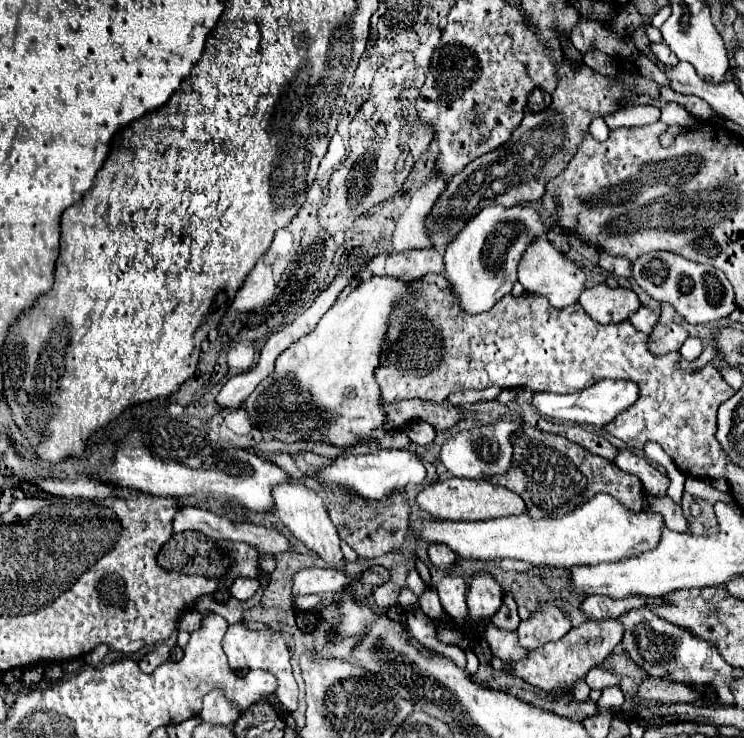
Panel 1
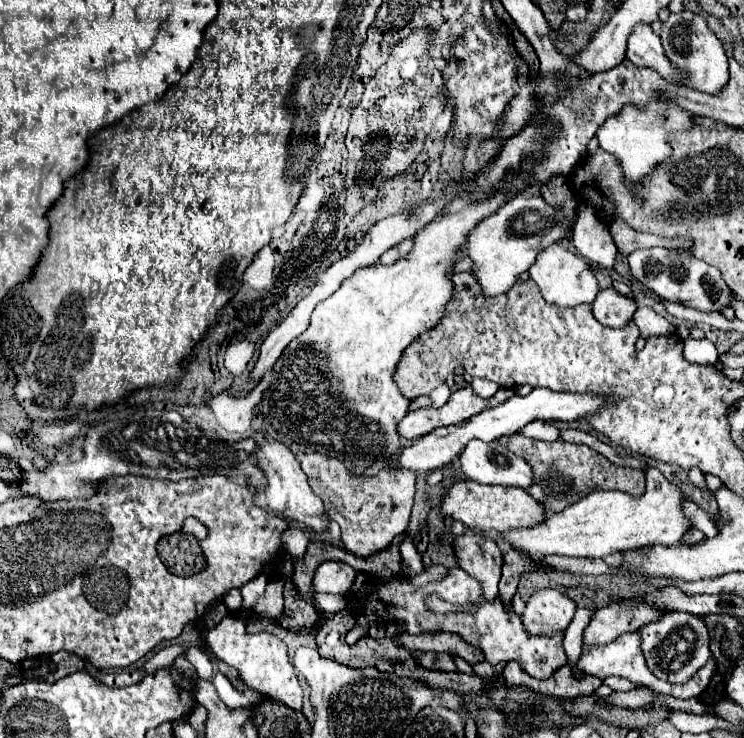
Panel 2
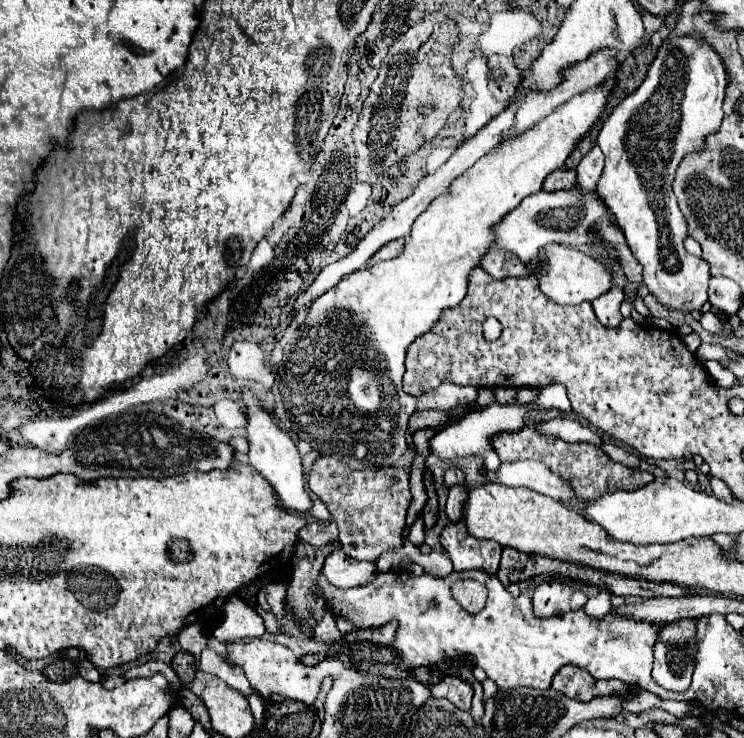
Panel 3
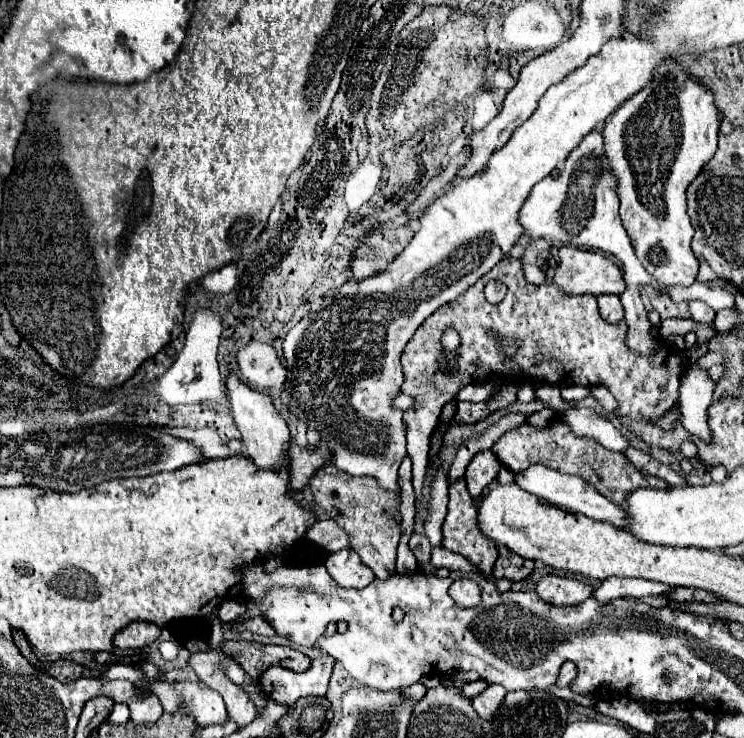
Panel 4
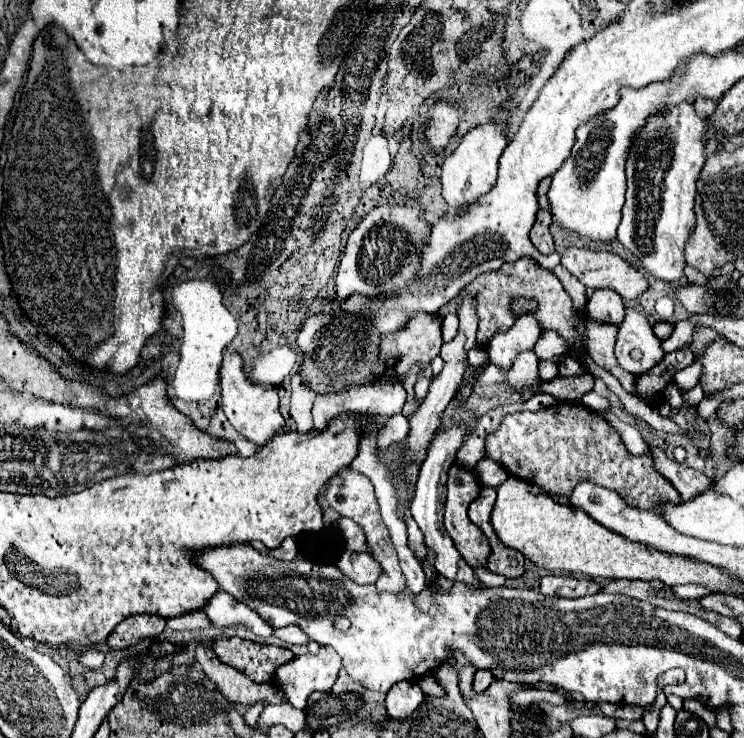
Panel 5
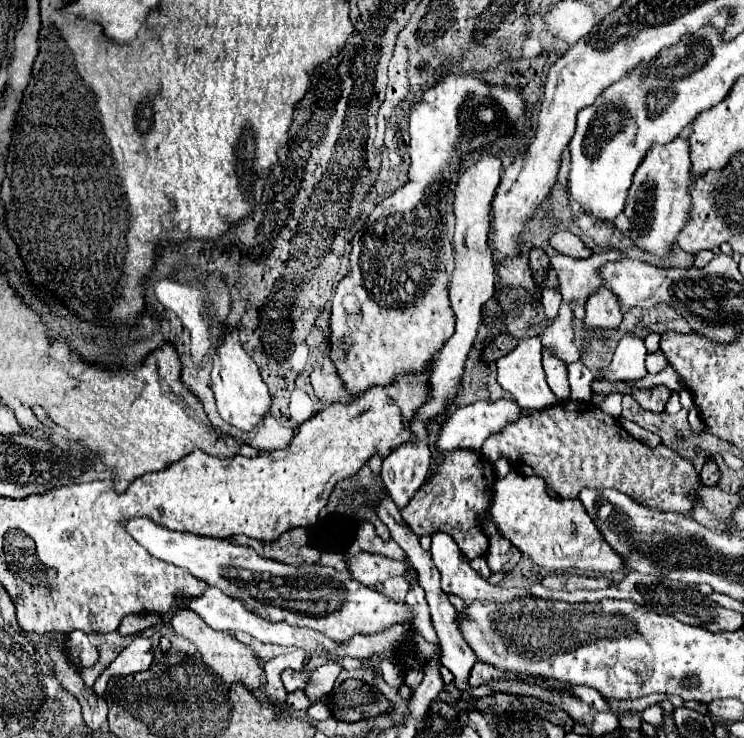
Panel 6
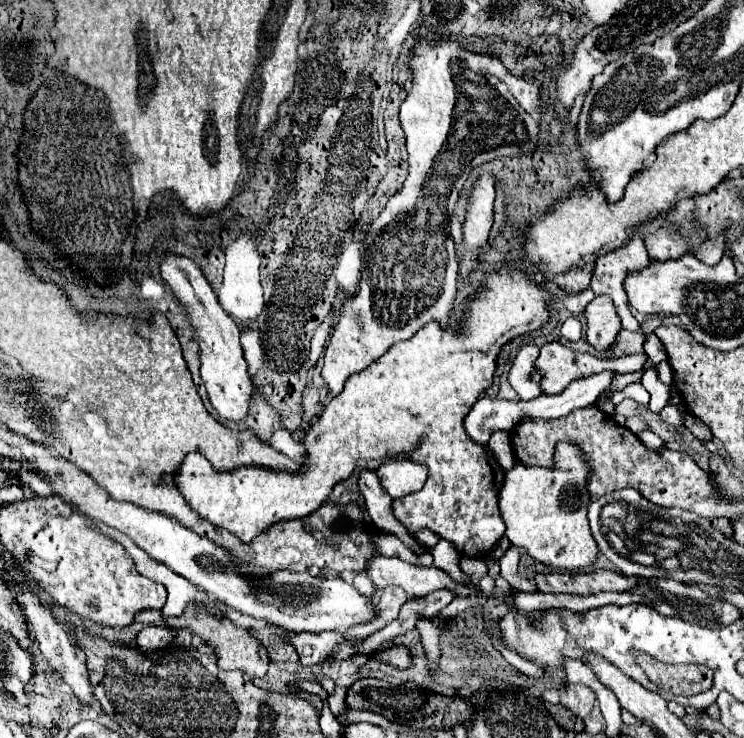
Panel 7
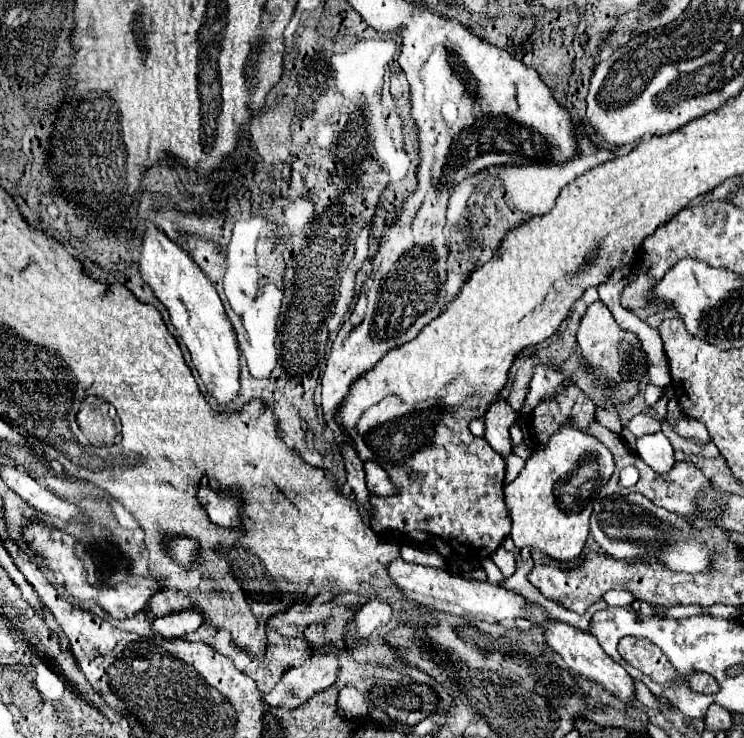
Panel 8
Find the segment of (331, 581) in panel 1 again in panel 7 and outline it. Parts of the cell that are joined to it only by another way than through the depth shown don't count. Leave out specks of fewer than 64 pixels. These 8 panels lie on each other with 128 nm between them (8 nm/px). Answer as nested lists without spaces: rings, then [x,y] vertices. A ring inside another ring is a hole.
[[[376,556],[368,564],[366,572],[378,588],[386,588],[394,584],[394,586],[400,586],[408,594],[408,598],[426,596],[440,588],[446,588],[462,598],[480,596],[480,588],[476,588],[474,584],[458,584],[444,570],[436,566],[424,568],[424,566],[412,566],[404,560]]]

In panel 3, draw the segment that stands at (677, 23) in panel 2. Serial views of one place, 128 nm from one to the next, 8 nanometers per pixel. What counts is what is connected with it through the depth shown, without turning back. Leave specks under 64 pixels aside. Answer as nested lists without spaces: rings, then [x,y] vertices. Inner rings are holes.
[[[692,36],[668,38],[658,50],[656,60],[650,64],[644,82],[614,108],[596,140],[606,158],[604,172],[598,182],[598,194],[616,216],[634,256],[638,256],[640,264],[644,266],[644,284],[650,294],[654,294],[660,304],[682,312],[700,310],[708,300],[710,266],[706,260],[690,256],[684,248],[688,224],[678,208],[676,196],[672,192],[672,182],[682,158],[686,154],[702,152],[706,138],[718,132],[724,118],[722,102],[726,96],[726,86],[728,78],[722,60],[706,42]]]

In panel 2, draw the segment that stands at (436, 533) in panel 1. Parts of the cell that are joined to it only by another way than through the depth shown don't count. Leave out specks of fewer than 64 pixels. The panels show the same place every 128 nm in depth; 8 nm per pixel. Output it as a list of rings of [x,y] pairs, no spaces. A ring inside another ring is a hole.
[[[648,468],[646,470],[646,492],[642,496],[627,496],[618,490],[595,490],[582,498],[578,504],[568,506],[560,514],[552,514],[550,518],[544,520],[544,524],[528,530],[512,530],[504,534],[504,540],[512,544],[512,548],[536,556],[536,554],[564,554],[564,556],[588,556],[588,558],[602,558],[614,552],[626,552],[634,548],[644,548],[644,546],[672,546],[680,542],[684,532],[688,532],[694,524],[692,520],[682,512],[682,502],[686,496],[682,490],[674,484],[670,484],[660,470]]]

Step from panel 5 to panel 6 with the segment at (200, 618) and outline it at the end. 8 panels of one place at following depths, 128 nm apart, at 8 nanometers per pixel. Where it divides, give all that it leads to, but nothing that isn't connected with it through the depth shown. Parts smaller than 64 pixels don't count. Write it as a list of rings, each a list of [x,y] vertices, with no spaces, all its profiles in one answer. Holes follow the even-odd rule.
[[[178,612],[172,618],[170,624],[172,624],[176,634],[180,634],[180,636],[184,636],[190,642],[196,644],[196,648],[202,654],[202,660],[212,670],[216,670],[220,674],[220,678],[224,678],[224,682],[242,682],[242,684],[248,684],[248,688],[252,688],[252,690],[256,690],[256,688],[260,688],[264,684],[266,674],[264,674],[264,668],[262,668],[258,656],[248,646],[244,646],[242,642],[232,638],[228,632],[212,630],[210,626],[204,624],[204,620],[200,620],[200,616],[196,616],[192,612]],[[296,690],[296,692],[292,692],[290,698],[288,698],[288,710],[306,710],[306,708],[310,708],[310,706],[312,706],[312,702],[310,702],[310,698],[306,696],[304,690]]]

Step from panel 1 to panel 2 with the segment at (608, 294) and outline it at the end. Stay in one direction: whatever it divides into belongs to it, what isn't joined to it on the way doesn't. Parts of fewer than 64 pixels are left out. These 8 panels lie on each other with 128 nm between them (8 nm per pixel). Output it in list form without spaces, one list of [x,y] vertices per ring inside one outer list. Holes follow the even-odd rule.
[[[606,288],[598,292],[592,304],[592,312],[600,324],[610,328],[622,328],[632,320],[636,312],[636,302],[618,294],[614,288]]]

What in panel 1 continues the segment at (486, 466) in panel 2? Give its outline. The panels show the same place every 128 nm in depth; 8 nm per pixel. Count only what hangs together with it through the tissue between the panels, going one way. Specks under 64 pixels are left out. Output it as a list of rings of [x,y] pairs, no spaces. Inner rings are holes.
[[[498,422],[490,426],[472,428],[468,432],[458,432],[450,436],[450,440],[442,446],[440,458],[444,466],[458,478],[470,478],[470,480],[484,480],[490,476],[506,474],[512,466],[512,446],[510,446],[510,434],[512,434],[510,422]]]

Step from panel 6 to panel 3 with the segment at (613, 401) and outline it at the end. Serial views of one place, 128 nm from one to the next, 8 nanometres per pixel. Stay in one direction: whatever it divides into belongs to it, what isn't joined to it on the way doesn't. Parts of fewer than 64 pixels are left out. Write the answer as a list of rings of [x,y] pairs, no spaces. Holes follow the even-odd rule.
[[[550,384],[546,388],[540,388],[540,396],[532,406],[536,406],[536,408],[558,408],[562,412],[572,412],[566,388],[562,384]]]

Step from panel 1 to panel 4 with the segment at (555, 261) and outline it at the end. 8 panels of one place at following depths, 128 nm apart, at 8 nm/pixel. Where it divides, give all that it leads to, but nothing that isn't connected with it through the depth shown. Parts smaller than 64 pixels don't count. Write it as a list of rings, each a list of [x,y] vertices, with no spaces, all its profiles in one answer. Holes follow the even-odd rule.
[[[562,246],[558,250],[558,266],[554,272],[554,282],[568,294],[580,296],[580,294],[622,294],[626,290],[626,282],[624,282],[624,272],[614,264],[614,260],[610,260],[608,256],[600,254],[600,252],[590,252],[590,250],[580,250],[574,246]]]

